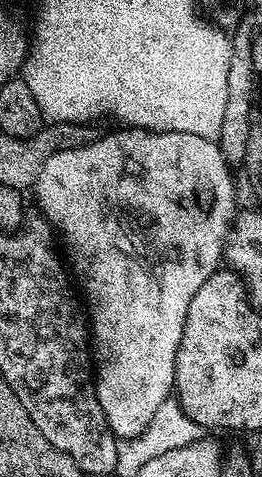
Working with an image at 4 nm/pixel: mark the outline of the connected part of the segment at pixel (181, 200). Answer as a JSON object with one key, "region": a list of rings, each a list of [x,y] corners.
{"region":[[[116,129],[116,130],[120,130],[120,131],[116,131],[116,132],[114,132],[114,133],[113,133],[113,135],[104,135],[104,134],[101,134],[101,135],[100,135],[100,136],[99,136],[99,137],[98,137],[98,138],[97,138],[97,139],[96,139],[96,140],[94,140],[94,142],[93,142],[93,143],[86,143],[86,144],[84,144],[84,145],[82,145],[82,146],[81,146],[81,147],[80,147],[80,148],[70,148],[70,149],[66,149],[66,150],[65,150],[65,151],[58,151],[58,152],[54,152],[54,154],[53,154],[53,155],[52,155],[52,156],[50,156],[50,157],[49,157],[49,159],[48,159],[48,160],[47,160],[47,161],[46,161],[46,163],[45,163],[45,164],[44,164],[44,166],[43,166],[43,168],[42,168],[42,171],[41,171],[41,172],[40,172],[40,173],[39,173],[39,175],[38,175],[38,179],[37,179],[37,181],[36,181],[36,184],[35,184],[35,186],[34,186],[34,194],[35,194],[35,193],[36,193],[36,203],[37,203],[37,205],[38,205],[38,206],[40,206],[40,211],[39,211],[39,214],[40,214],[40,215],[41,215],[41,216],[43,216],[43,218],[45,218],[45,219],[47,219],[47,221],[48,221],[48,226],[49,226],[49,227],[51,227],[51,228],[52,228],[52,230],[53,230],[53,232],[55,232],[55,234],[56,234],[56,235],[57,235],[57,236],[58,236],[58,239],[59,239],[59,242],[60,242],[60,239],[61,239],[61,241],[62,241],[62,242],[64,242],[64,247],[65,247],[65,249],[66,249],[66,250],[68,250],[68,259],[69,259],[69,260],[68,260],[68,259],[67,259],[67,262],[68,262],[68,263],[69,263],[69,264],[70,264],[70,267],[71,267],[71,263],[70,263],[70,262],[72,262],[72,267],[73,267],[73,268],[72,268],[72,267],[71,267],[71,270],[72,270],[72,271],[73,271],[73,272],[74,272],[74,275],[75,275],[75,271],[74,271],[74,270],[76,270],[76,275],[77,275],[77,277],[78,277],[78,278],[80,278],[80,287],[81,287],[81,289],[82,289],[82,290],[84,290],[84,295],[85,295],[85,296],[84,296],[84,295],[83,295],[83,298],[84,298],[84,299],[85,299],[85,300],[86,300],[86,303],[87,303],[87,299],[86,299],[86,298],[88,298],[88,303],[89,303],[89,305],[90,305],[90,306],[92,306],[92,315],[91,315],[91,311],[90,311],[90,343],[91,343],[91,346],[92,346],[92,347],[93,347],[93,348],[94,348],[94,367],[95,367],[95,371],[94,371],[94,382],[95,382],[95,385],[96,385],[96,396],[97,396],[97,397],[98,397],[98,401],[99,401],[99,402],[100,402],[100,404],[101,404],[101,405],[102,405],[102,413],[106,413],[106,421],[107,421],[107,422],[108,422],[108,420],[110,420],[110,419],[140,419],[140,423],[147,423],[147,424],[148,424],[148,425],[150,425],[150,421],[151,421],[151,418],[152,418],[152,417],[154,417],[154,415],[155,415],[155,414],[156,414],[156,412],[157,412],[157,410],[158,410],[158,407],[159,407],[159,406],[160,406],[160,405],[162,405],[162,403],[163,403],[163,402],[164,402],[164,401],[166,401],[166,400],[167,400],[167,399],[168,399],[168,398],[170,398],[170,396],[171,396],[171,395],[172,395],[172,394],[173,394],[173,391],[174,391],[174,388],[175,388],[175,385],[176,385],[176,354],[177,354],[177,353],[178,353],[178,345],[179,345],[179,344],[180,344],[180,342],[181,342],[181,341],[182,341],[182,329],[183,329],[183,328],[184,328],[184,326],[185,326],[185,325],[186,325],[186,312],[188,312],[188,310],[190,310],[190,301],[194,301],[194,293],[198,293],[198,289],[202,289],[202,285],[203,285],[203,284],[204,284],[204,283],[205,283],[205,282],[206,282],[206,280],[208,280],[208,279],[209,279],[209,278],[210,278],[210,277],[211,277],[211,275],[212,275],[212,274],[213,274],[213,273],[214,273],[214,272],[216,272],[216,271],[217,271],[217,269],[218,269],[218,268],[219,268],[219,267],[220,267],[220,266],[221,266],[221,263],[222,263],[222,260],[223,260],[223,257],[224,257],[224,238],[225,238],[225,237],[227,237],[227,235],[228,235],[228,233],[229,233],[229,230],[230,230],[230,228],[231,228],[231,227],[232,227],[232,226],[233,226],[233,223],[234,223],[234,220],[235,220],[235,218],[236,218],[236,216],[237,216],[237,214],[238,214],[238,206],[237,206],[237,207],[236,207],[236,187],[235,187],[235,185],[234,185],[234,184],[232,184],[232,175],[231,175],[231,173],[230,173],[230,172],[232,172],[232,171],[231,171],[231,170],[230,170],[230,166],[229,166],[229,164],[228,164],[228,162],[227,162],[227,160],[225,160],[225,159],[224,159],[224,157],[223,157],[223,153],[221,153],[221,151],[220,151],[220,144],[218,144],[218,143],[217,143],[217,142],[216,142],[216,141],[213,141],[213,140],[211,140],[211,139],[203,139],[203,138],[202,138],[202,137],[198,137],[198,136],[197,136],[197,135],[195,135],[195,134],[194,134],[194,133],[178,133],[178,132],[177,132],[177,131],[146,131],[146,130],[143,130],[143,129]]]}

